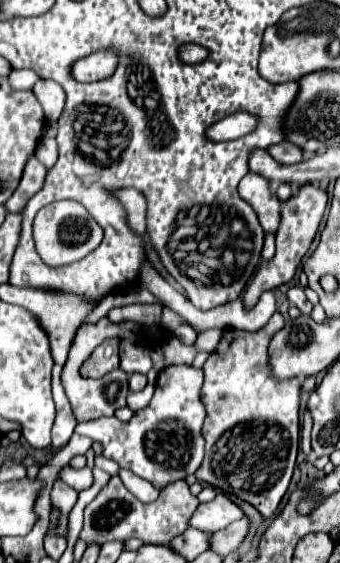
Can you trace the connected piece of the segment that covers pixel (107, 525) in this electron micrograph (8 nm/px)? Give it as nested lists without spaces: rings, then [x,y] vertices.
[[[110,477],[110,481],[102,487],[102,491],[94,497],[92,503],[84,509],[84,527],[80,537],[86,543],[108,543],[108,541],[128,541],[132,537],[144,539],[146,543],[168,543],[172,537],[184,533],[188,529],[188,517],[196,511],[198,499],[190,493],[186,481],[174,481],[164,487],[156,501],[142,503],[134,497],[120,477]]]

